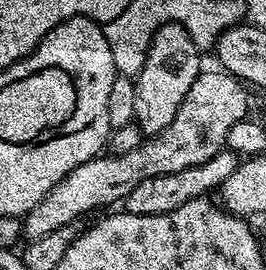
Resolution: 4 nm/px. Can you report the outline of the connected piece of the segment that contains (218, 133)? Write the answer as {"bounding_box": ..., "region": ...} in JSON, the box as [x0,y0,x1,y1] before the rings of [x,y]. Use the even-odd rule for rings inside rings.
{"bounding_box":[22,69,248,240],"region":[[[222,69],[214,70],[200,70],[197,81],[189,85],[189,93],[185,93],[185,101],[181,101],[177,109],[177,117],[165,129],[161,129],[161,133],[144,138],[143,144],[129,153],[103,153],[85,161],[85,165],[77,165],[73,173],[65,173],[65,177],[61,177],[61,181],[57,181],[57,185],[45,193],[41,202],[22,216],[23,235],[32,240],[45,237],[45,233],[53,233],[53,229],[61,229],[61,225],[79,223],[82,215],[98,207],[118,204],[131,192],[133,185],[141,185],[141,181],[149,177],[179,173],[181,169],[201,165],[224,150],[229,129],[248,118],[248,88],[237,76]]]}

